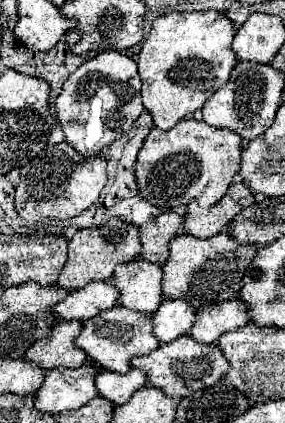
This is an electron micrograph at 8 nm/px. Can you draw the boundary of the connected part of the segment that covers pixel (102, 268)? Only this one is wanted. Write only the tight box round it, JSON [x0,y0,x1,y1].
[57,217,139,289]

